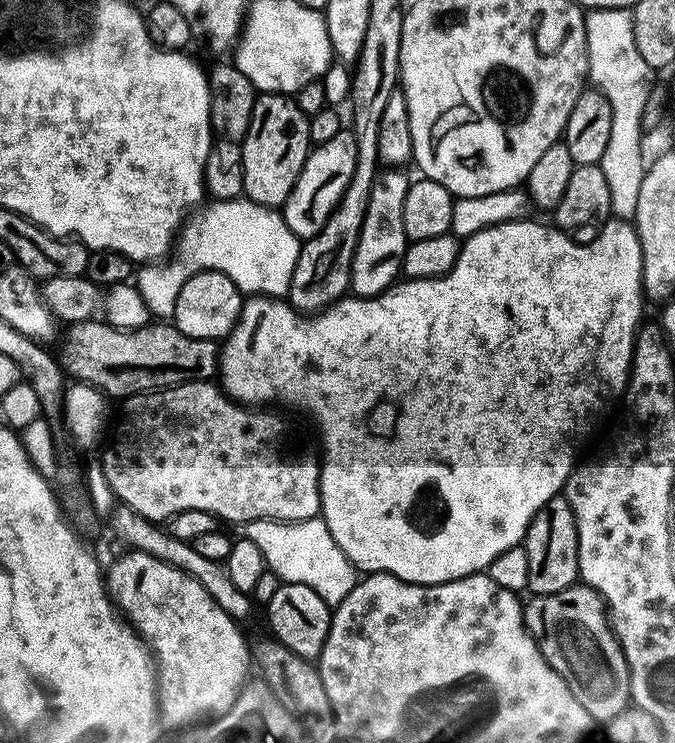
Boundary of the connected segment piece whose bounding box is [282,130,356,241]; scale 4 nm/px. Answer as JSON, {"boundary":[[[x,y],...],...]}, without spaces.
{"boundary":[[[341,130],[334,134],[334,138],[330,138],[330,142],[317,144],[309,151],[300,177],[296,179],[291,194],[282,205],[286,226],[290,226],[290,230],[300,237],[301,241],[309,240],[322,230],[322,226],[326,226],[330,214],[336,209],[336,203],[342,198],[354,174],[355,161],[356,137],[348,130]]]}

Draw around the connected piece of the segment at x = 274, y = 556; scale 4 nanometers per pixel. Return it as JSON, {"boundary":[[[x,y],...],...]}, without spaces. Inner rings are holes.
{"boundary":[[[323,518],[295,522],[250,520],[247,528],[247,539],[262,550],[265,565],[278,574],[281,582],[310,586],[310,590],[314,590],[314,594],[318,594],[318,598],[325,600],[329,606],[341,604],[358,582],[357,569],[348,561],[338,542],[334,542],[334,534],[330,534]]]}

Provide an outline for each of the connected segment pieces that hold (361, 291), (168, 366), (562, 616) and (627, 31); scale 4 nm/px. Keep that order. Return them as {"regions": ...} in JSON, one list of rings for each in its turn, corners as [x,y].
{"regions":[[[[390,168],[376,177],[371,188],[370,202],[359,232],[358,246],[352,259],[351,291],[360,298],[376,296],[395,283],[403,267],[404,252],[408,245],[405,227],[402,225],[402,209],[410,183],[403,171]]],[[[91,318],[73,323],[64,336],[64,345],[58,351],[58,360],[65,373],[73,381],[90,384],[100,389],[105,397],[137,396],[140,392],[154,392],[161,388],[172,388],[176,384],[190,384],[194,380],[211,381],[218,372],[218,344],[214,340],[190,338],[178,330],[172,322],[149,322],[140,328],[113,328],[107,322]]],[[[577,582],[572,587],[558,594],[545,596],[533,595],[532,601],[524,604],[524,624],[529,634],[534,638],[538,650],[546,658],[546,662],[570,686],[570,694],[582,702],[582,707],[592,715],[593,721],[607,722],[622,714],[630,706],[632,699],[632,683],[630,670],[620,645],[620,639],[612,627],[610,613],[604,603],[604,597],[595,592],[583,582]]],[[[598,8],[589,11],[584,18],[588,35],[588,80],[607,97],[612,111],[610,142],[606,142],[606,154],[599,165],[610,186],[611,215],[625,222],[635,221],[638,210],[638,194],[642,190],[646,160],[640,157],[640,126],[644,106],[648,101],[650,69],[646,58],[638,54],[632,29],[632,13],[627,8]]]]}

